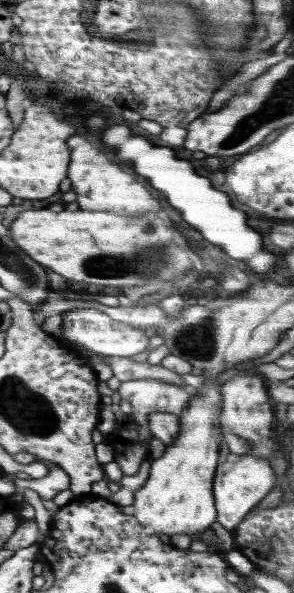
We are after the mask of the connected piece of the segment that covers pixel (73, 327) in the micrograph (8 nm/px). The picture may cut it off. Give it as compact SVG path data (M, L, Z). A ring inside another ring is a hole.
M80 305L78 308L67 310L63 314L61 340L66 344L77 343L84 346L84 350L110 357L134 358L139 356L140 352L148 350L149 338L144 334L144 329L125 325L110 318L104 312Z

